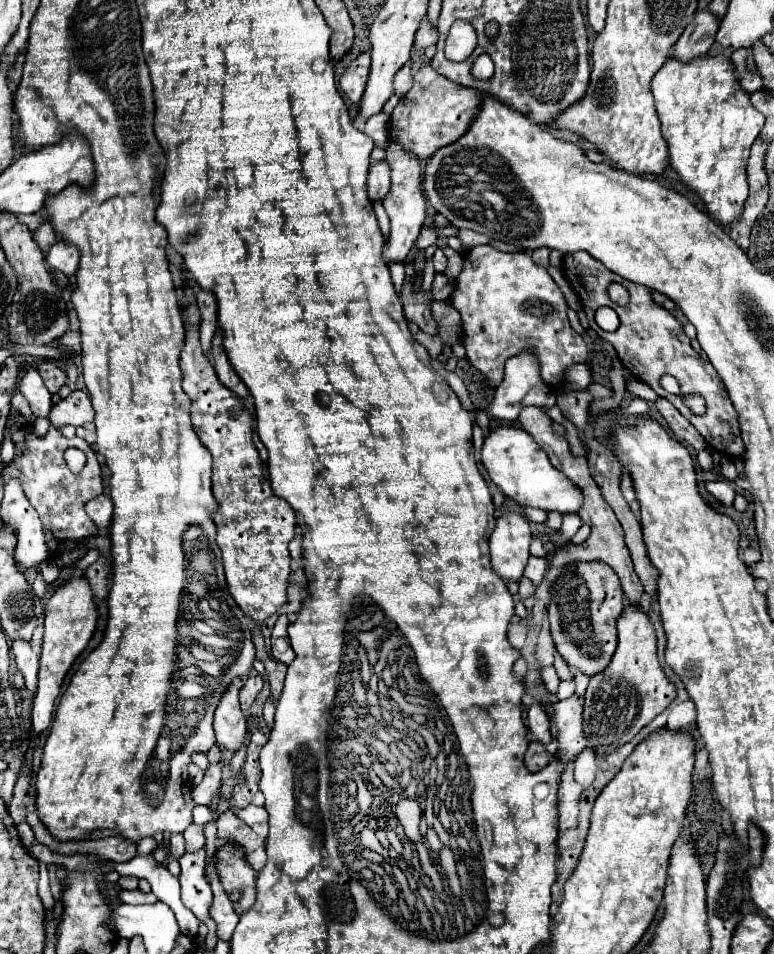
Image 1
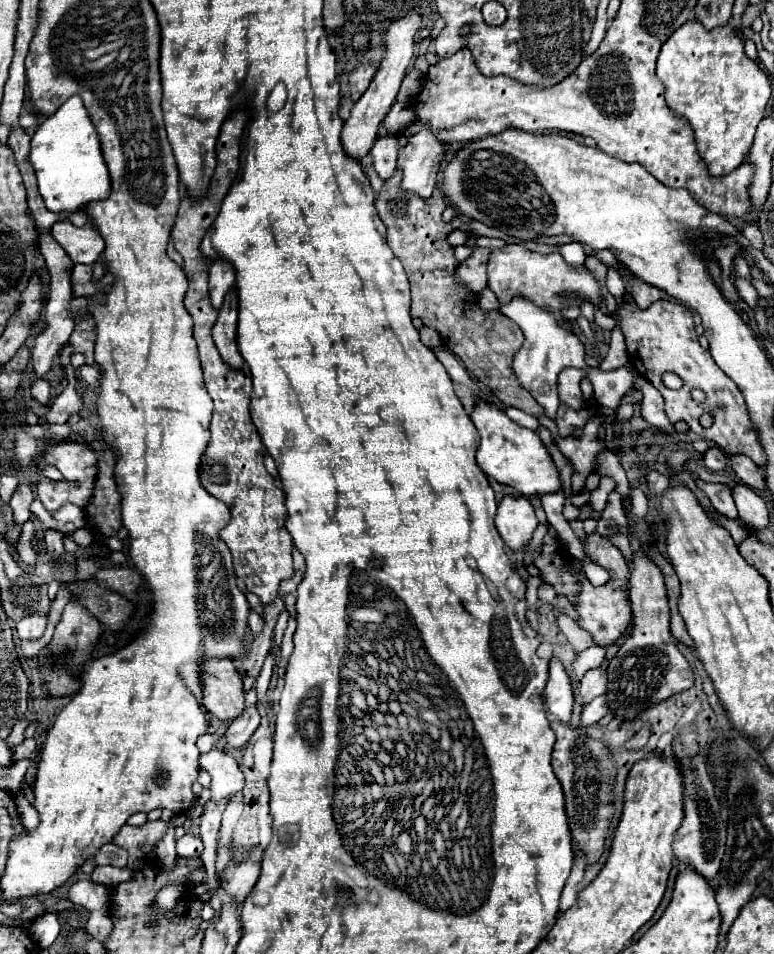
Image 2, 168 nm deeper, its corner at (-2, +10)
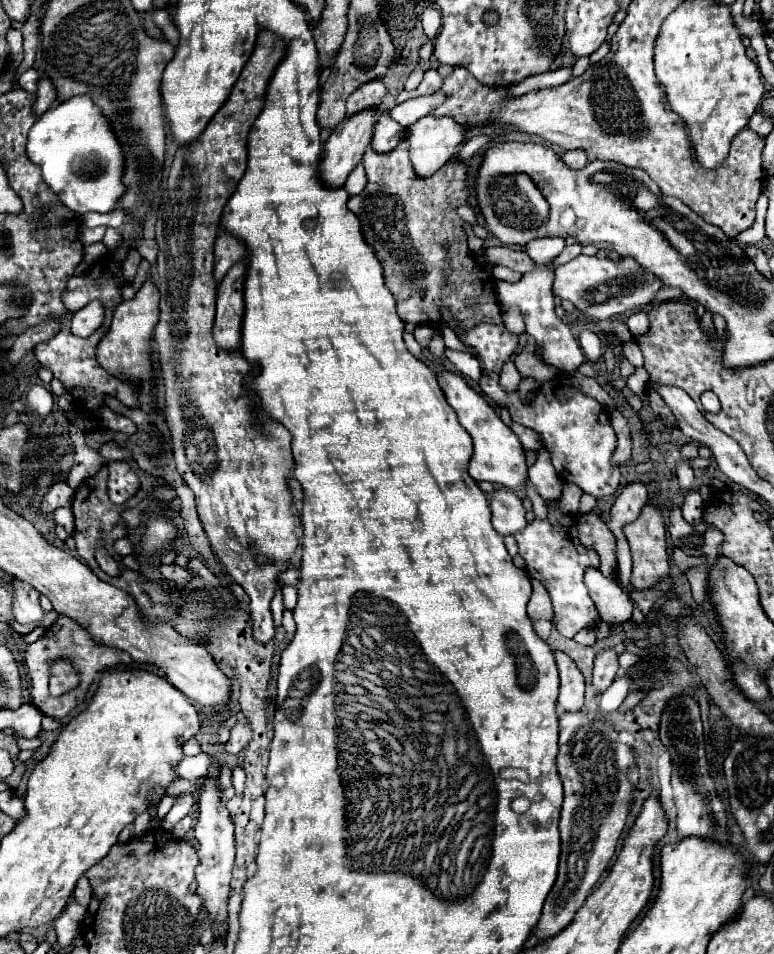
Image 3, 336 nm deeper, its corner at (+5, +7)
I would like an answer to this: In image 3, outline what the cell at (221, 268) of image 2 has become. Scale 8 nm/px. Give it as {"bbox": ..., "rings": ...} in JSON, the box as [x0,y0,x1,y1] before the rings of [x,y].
{"bbox":[214,233,244,283],"rings":[[[220,233],[214,243],[214,281],[220,283],[226,271],[244,259],[244,245],[228,233]]]}

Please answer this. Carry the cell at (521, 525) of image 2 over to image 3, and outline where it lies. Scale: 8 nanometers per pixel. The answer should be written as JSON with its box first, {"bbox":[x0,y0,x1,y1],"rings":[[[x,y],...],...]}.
{"bbox":[490,489,526,535],"rings":[[[498,489],[492,493],[490,501],[492,509],[492,527],[498,531],[498,535],[516,535],[526,527],[526,509],[514,491]]]}

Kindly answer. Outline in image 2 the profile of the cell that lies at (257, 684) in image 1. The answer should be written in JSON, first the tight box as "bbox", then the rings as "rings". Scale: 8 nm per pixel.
{"bbox":[225,690,259,748],"rings":[[[249,690],[245,694],[245,698],[247,698],[247,704],[245,704],[243,714],[237,716],[229,724],[229,728],[225,732],[227,744],[233,746],[233,748],[243,748],[251,740],[253,732],[259,726],[259,712],[257,712],[257,694],[255,694],[255,690]]]}

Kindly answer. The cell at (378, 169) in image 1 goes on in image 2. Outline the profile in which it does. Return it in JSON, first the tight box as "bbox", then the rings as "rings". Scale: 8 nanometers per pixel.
{"bbox":[369,134,399,180],"rings":[[[387,134],[373,144],[369,152],[371,162],[383,180],[393,176],[395,164],[397,164],[397,152],[399,152],[399,142],[395,140],[395,134]]]}

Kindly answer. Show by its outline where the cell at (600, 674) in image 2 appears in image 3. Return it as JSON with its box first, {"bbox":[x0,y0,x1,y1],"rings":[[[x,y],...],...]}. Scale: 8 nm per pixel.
{"bbox":[592,649,618,693],"rings":[[[606,649],[606,651],[602,651],[602,653],[594,659],[592,687],[594,687],[598,693],[606,691],[606,689],[612,685],[612,681],[614,681],[614,677],[616,677],[616,671],[618,671],[618,659],[616,659],[616,657],[618,657],[618,655],[616,655],[614,651]]]}

